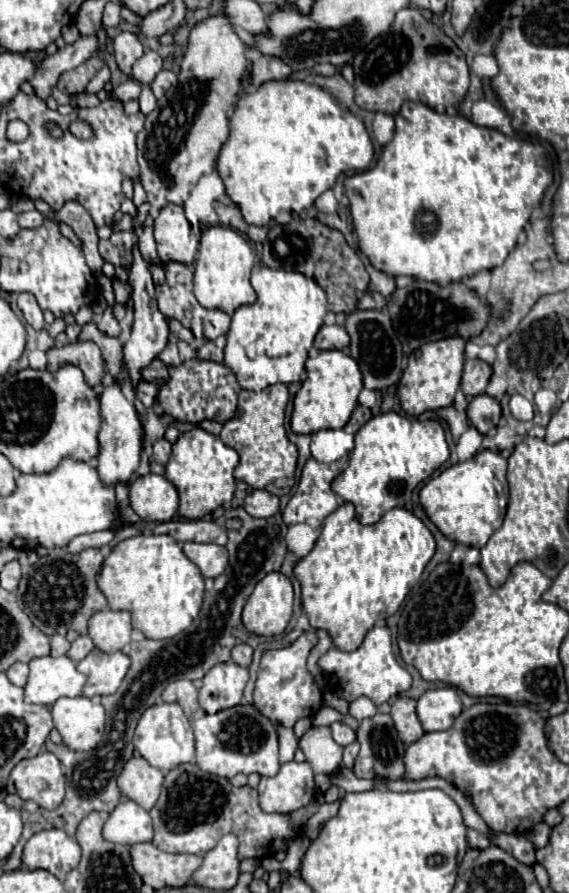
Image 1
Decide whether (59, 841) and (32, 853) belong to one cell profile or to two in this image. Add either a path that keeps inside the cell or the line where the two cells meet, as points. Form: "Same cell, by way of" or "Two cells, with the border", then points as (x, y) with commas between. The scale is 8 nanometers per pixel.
Same cell, by way of (59, 839)

